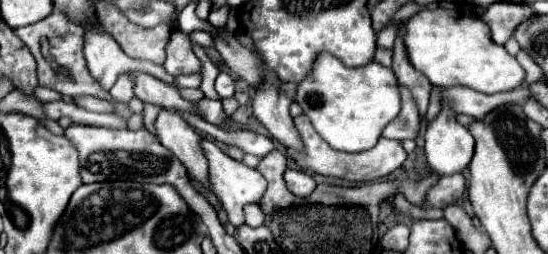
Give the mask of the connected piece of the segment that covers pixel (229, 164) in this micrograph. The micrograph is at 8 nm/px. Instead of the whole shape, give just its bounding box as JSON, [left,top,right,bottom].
[201,139,267,227]

